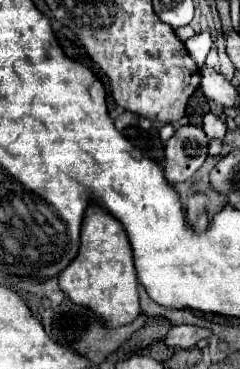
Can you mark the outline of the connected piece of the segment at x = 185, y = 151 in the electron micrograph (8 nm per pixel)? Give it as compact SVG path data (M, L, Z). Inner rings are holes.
M180 126L164 146L164 174L170 184L188 180L208 156L208 138L202 128Z

